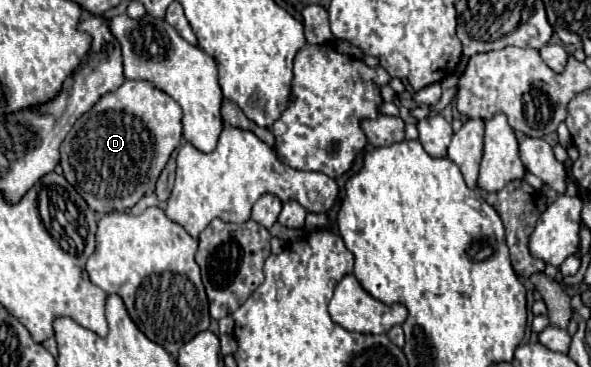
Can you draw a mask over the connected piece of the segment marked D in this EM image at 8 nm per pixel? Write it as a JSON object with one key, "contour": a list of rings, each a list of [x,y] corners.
{"contour":[[[126,80],[116,92],[102,96],[98,104],[72,126],[60,148],[60,166],[64,170],[64,178],[76,188],[76,192],[88,202],[88,206],[94,212],[98,214],[126,212],[140,198],[154,192],[156,180],[174,148],[180,144],[180,138],[182,138],[180,106],[168,94],[154,88],[154,84],[150,82]]]}

